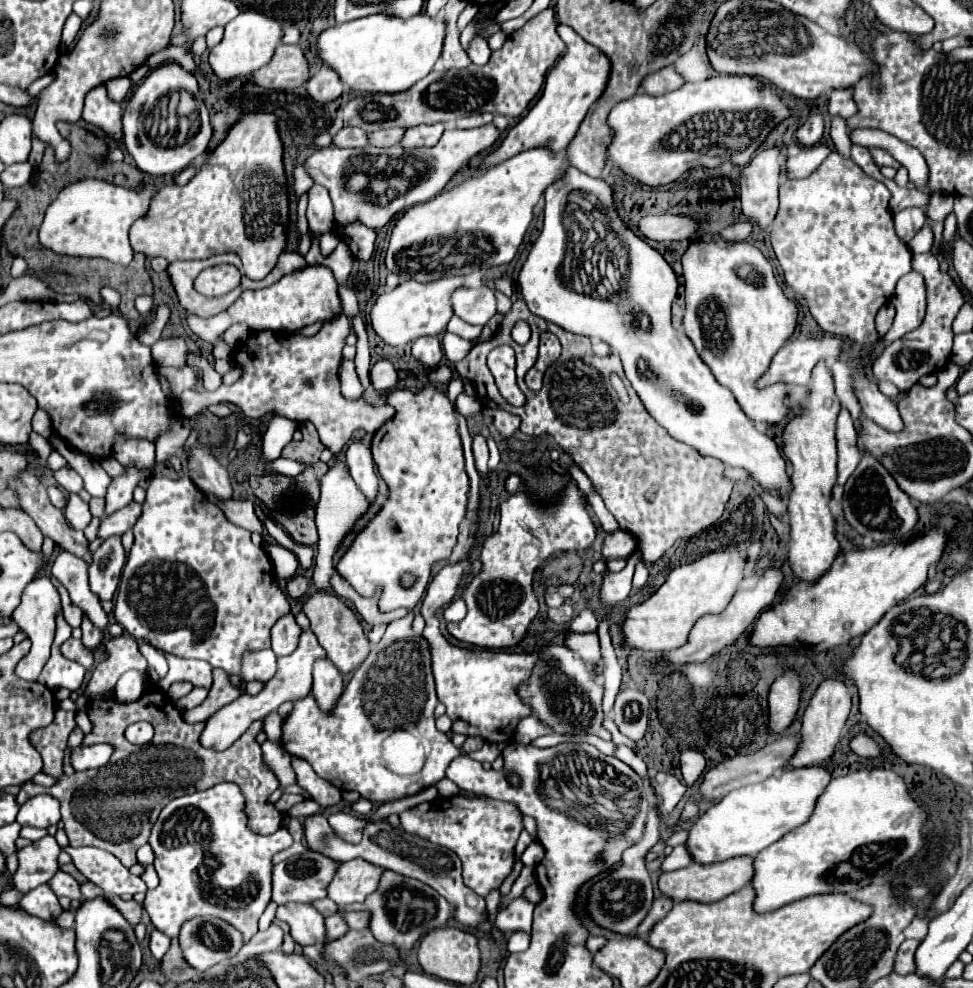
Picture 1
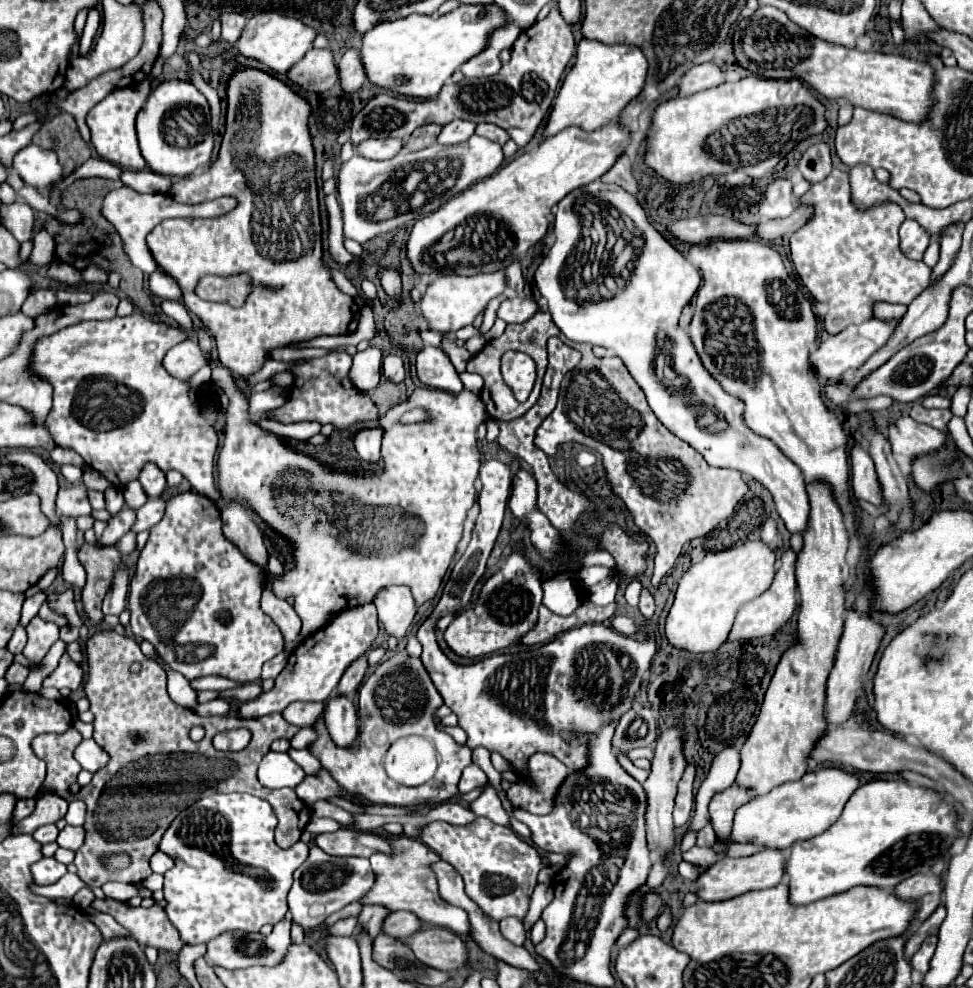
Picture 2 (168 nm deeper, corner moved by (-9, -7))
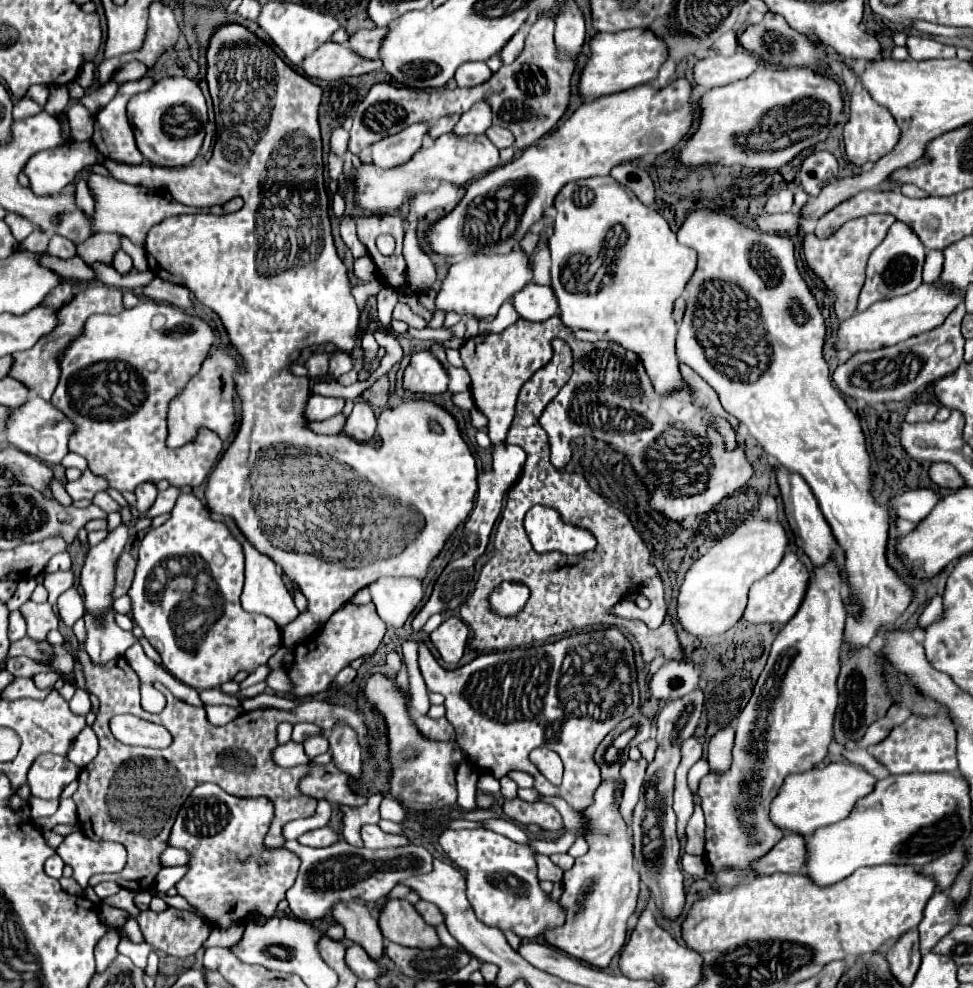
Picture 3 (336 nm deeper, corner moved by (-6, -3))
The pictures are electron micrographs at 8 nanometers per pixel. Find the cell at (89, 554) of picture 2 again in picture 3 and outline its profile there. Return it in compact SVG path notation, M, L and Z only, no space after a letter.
M123 552L119 556L117 566L115 566L115 586L113 586L113 592L111 592L113 598L119 598L119 596L127 594L127 590L131 586L131 580L133 580L135 564L137 564L137 560L129 552Z

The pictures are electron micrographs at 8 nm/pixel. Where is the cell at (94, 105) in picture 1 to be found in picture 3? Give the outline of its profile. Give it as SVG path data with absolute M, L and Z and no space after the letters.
M143 76L141 80L135 80L135 82L125 82L125 84L121 84L117 96L115 96L105 108L101 108L101 110L95 114L93 144L95 144L95 148L97 148L105 158L115 160L115 162L121 162L121 164L141 164L141 162L143 162L143 154L137 150L135 136L133 136L133 128L131 128L129 118L127 118L127 104L129 104L129 100L131 100L135 94L147 92L153 84L155 84L155 80L149 78L149 76Z

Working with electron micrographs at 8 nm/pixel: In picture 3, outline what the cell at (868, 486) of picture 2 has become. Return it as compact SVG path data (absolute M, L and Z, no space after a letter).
M909 490L901 496L893 496L889 504L899 518L905 518L917 524L935 508L939 500L941 496L935 490Z

